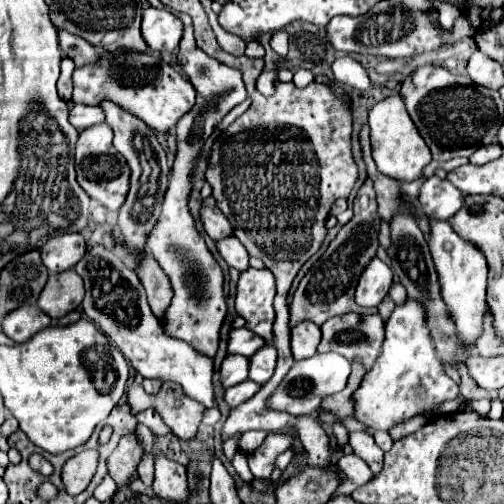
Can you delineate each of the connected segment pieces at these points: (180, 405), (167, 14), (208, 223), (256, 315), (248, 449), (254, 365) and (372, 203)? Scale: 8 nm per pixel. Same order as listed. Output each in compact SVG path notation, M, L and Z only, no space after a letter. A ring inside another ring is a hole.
M162 385L162 391L154 395L154 409L178 439L192 441L196 437L196 431L202 423L204 405L186 397L180 385Z
M148 7L142 15L142 37L152 51L174 51L182 39L182 21L172 11Z
M204 205L202 211L200 211L200 217L202 217L202 223L204 223L206 233L214 241L220 241L220 239L226 239L226 237L232 237L234 235L228 217L224 217L224 213L218 207L206 207Z
M246 269L238 279L236 311L248 321L248 329L272 343L272 301L276 295L276 279L268 269Z
M262 430L247 431L240 437L240 441L238 441L238 447L240 447L244 453L252 453L254 449L258 449L258 447L264 443L266 435L268 435L268 433Z
M264 345L250 357L250 379L264 385L276 367L276 349L272 345Z
M366 179L364 185L358 191L358 197L354 199L354 217L338 231L338 235L330 241L328 249L318 261L318 267L312 267L308 275L300 281L294 299L290 303L290 317L294 327L298 321L312 321L316 325L322 325L326 319L334 315L344 313L370 313L368 309L362 309L354 301L354 289L356 281L366 269L366 265L376 257L378 251L378 231L380 231L380 215L378 215L378 203L376 193L372 187L372 179Z

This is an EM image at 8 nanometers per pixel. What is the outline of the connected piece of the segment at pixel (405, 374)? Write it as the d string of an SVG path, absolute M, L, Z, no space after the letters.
M418 301L398 305L386 321L386 337L376 365L364 375L360 387L352 393L354 419L370 431L390 431L394 425L422 415L446 399L460 395L458 385L444 373L432 339L424 323L424 307Z

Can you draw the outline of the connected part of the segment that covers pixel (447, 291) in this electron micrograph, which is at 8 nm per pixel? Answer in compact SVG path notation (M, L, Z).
M432 221L432 237L430 237L430 253L440 277L442 297L448 305L448 313L458 327L458 335L464 341L466 349L476 347L476 339L482 333L482 317L486 309L486 275L488 263L484 253L470 241L464 241L448 221Z

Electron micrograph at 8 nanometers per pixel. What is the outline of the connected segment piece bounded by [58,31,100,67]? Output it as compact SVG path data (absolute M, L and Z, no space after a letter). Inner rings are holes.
M58 31L58 39L60 39L62 53L66 57L70 57L76 63L76 67L80 67L84 63L92 63L92 61L96 61L96 57L100 57L96 53L96 49L82 37L76 37L68 31Z

